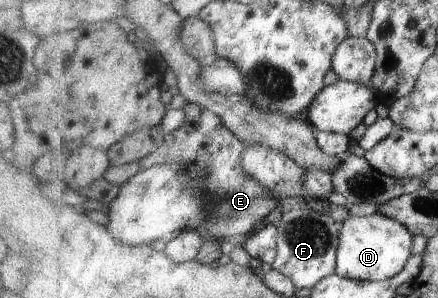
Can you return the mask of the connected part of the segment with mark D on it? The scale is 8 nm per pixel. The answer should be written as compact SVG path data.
M348 216L339 237L336 273L353 280L388 281L400 275L412 257L414 233L406 224L390 216Z

